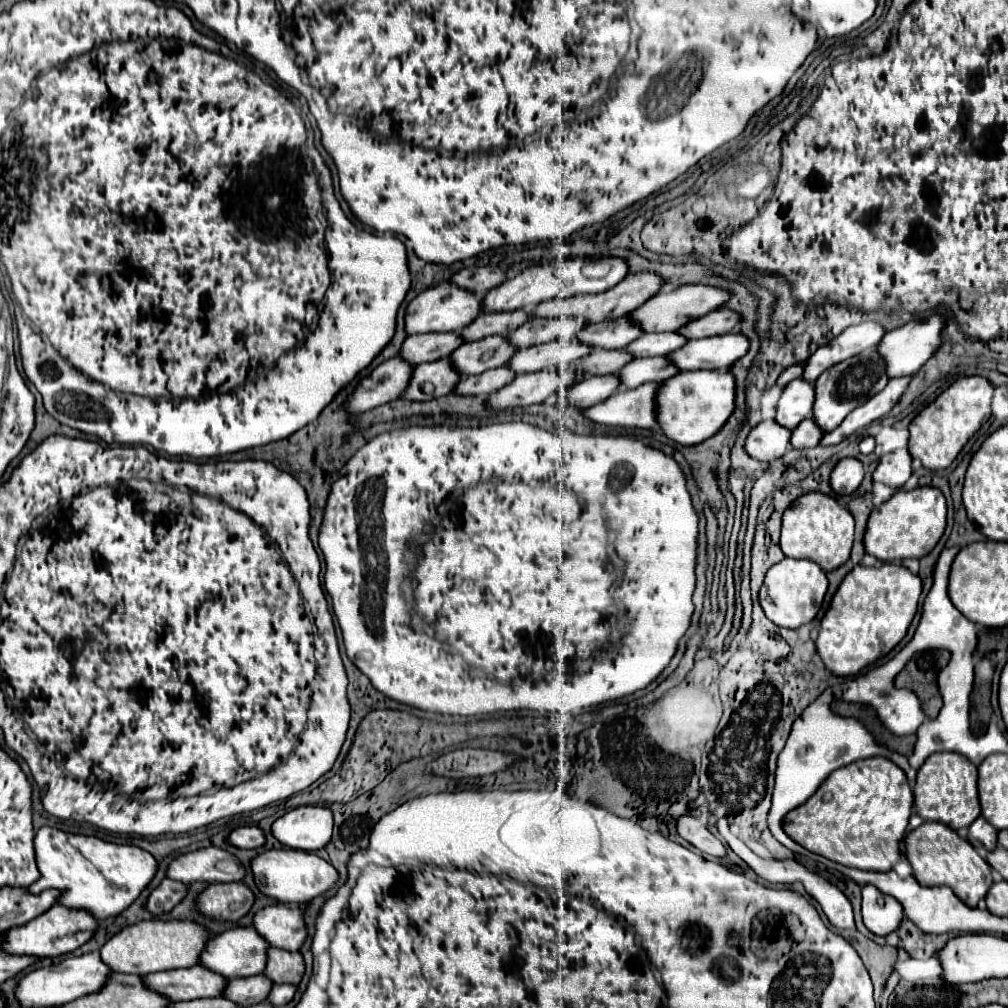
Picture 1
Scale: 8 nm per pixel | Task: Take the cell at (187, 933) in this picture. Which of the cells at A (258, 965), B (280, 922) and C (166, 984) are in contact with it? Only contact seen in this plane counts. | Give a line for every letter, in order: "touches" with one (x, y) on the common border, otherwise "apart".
A: touches (202, 949)
B: apart
C: touches (169, 969)

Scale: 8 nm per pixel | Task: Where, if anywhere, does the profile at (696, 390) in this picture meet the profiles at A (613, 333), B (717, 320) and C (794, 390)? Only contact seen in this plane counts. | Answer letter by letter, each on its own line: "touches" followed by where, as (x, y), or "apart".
A: apart
B: apart
C: apart

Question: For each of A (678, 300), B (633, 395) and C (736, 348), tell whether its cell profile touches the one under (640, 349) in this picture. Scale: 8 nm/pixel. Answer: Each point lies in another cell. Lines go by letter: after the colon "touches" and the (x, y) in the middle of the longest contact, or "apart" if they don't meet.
A: touches (659, 332)
B: apart
C: touches (676, 348)

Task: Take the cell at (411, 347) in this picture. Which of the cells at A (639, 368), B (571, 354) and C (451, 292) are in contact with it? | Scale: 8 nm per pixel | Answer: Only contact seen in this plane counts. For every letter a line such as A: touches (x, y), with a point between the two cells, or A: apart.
A: apart
B: apart
C: touches (434, 332)

